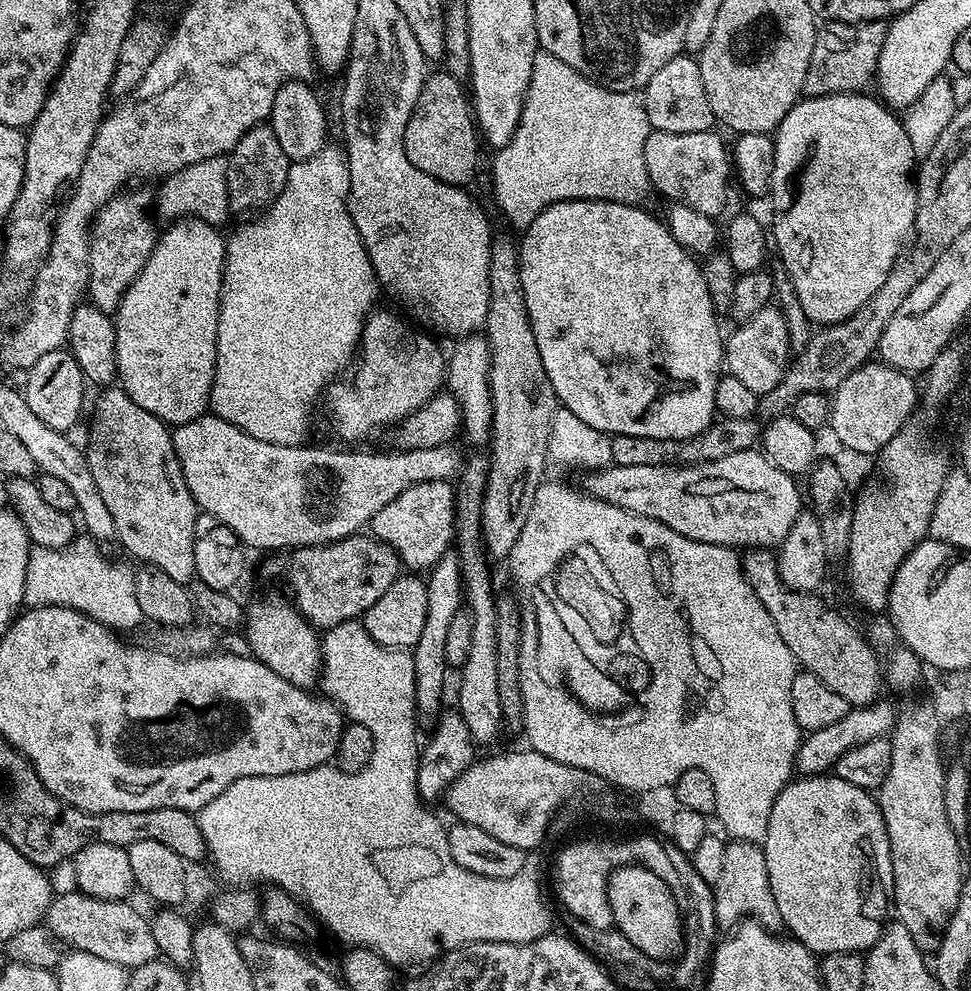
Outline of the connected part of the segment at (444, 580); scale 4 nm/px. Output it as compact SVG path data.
M459 551L444 552L440 561L427 573L426 583L428 585L426 590L426 626L422 626L422 635L418 637L412 656L416 675L417 713L421 717L432 715L435 717L441 711L440 699L444 696L446 634L450 631L450 622L454 622L457 612L462 608L464 583L460 577Z

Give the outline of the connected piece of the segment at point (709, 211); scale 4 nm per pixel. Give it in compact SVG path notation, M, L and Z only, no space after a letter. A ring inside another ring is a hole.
M716 130L699 132L698 134L670 134L669 132L649 131L646 140L646 170L648 183L664 196L669 196L669 201L685 204L702 214L713 218L720 218L724 207L728 204L728 172L730 176L730 148Z

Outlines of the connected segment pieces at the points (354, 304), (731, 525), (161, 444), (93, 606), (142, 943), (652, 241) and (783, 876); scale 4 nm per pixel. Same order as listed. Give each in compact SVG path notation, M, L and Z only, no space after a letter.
M325 146L313 157L293 163L288 170L286 186L280 191L275 202L263 209L255 218L249 219L252 221L245 228L238 229L232 237L229 235L224 245L224 285L220 291L220 313L216 335L216 373L212 379L210 408L215 415L238 426L238 430L250 434L250 438L258 438L262 442L304 444L307 441L308 419L312 416L312 403L316 399L316 403L321 399L328 385L343 373L340 371L344 367L345 369L349 367L350 361L357 355L360 335L364 332L364 321L373 311L372 303L376 300L376 292L378 293L376 272L372 268L366 246L348 210L348 191L350 190L348 158L339 147L337 148Z
M760 450L730 453L717 461L679 466L672 462L658 466L612 464L589 476L592 476L586 485L589 496L654 518L691 540L737 550L775 549L802 515L802 488L792 481L795 480L793 473L775 468Z
M108 386L96 400L86 444L98 494L114 518L116 540L145 565L166 570L187 585L196 575L196 500L186 486L169 425L142 410L119 386Z
M87 534L77 535L64 548L33 547L26 566L25 605L28 608L73 608L113 630L143 625L142 606L138 606L138 594L134 594L133 569L107 560L100 548L101 545Z
M77 890L53 899L48 908L46 927L61 945L78 952L94 954L94 958L106 958L106 962L114 962L125 970L131 970L157 959L158 949L149 917L144 917L130 905L122 900L94 898Z
M559 200L557 204L552 204L546 210L539 212L534 218L534 222L530 222L530 226L523 229L522 236L524 236L524 241L521 239L518 244L518 251L520 253L520 285L522 286L522 294L526 298L526 310L530 314L530 326L534 330L534 342L538 342L538 354L542 354L542 366L546 366L546 374L554 386L557 401L563 407L569 408L574 414L578 414L578 418L582 418L582 422L586 422L594 430L606 432L612 436L658 438L665 442L673 442L672 440L676 440L675 442L685 442L706 431L718 416L716 391L718 390L718 382L722 375L726 340L723 335L720 337L720 324L716 321L718 313L716 307L712 304L710 290L706 290L706 278L704 277L703 267L698 263L697 257L693 253L677 242L667 223L661 217L659 220L658 217L651 216L648 212L643 212L640 206L632 202L621 202L618 200Z
M835 774L793 779L785 784L770 810L762 847L780 923L792 931L791 939L824 956L835 952L864 954L878 942L894 908L892 859L886 822L877 797L869 789L854 786Z

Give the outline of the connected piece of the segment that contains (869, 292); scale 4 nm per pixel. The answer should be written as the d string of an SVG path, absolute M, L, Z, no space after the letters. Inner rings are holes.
M835 92L832 96L801 99L786 114L786 118L782 118L779 128L774 133L776 153L770 189L773 212L770 236L774 241L775 251L776 248L780 251L779 263L783 264L793 280L796 291L795 303L800 304L805 318L813 320L816 326L842 323L864 303L870 302L874 294L878 294L882 282L886 282L886 274L890 274L890 270L902 255L906 241L913 235L912 223L916 221L916 182L913 172L917 167L918 157L914 154L914 146L910 144L910 134L906 134L903 119L893 109L877 99L875 95L872 95L873 97L864 95L860 92Z

